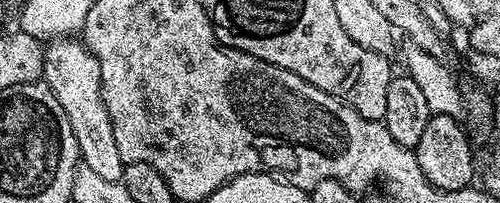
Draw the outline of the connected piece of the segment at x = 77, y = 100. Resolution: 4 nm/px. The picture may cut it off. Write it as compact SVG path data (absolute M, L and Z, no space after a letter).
M71 36L57 38L46 43L41 78L53 96L57 96L57 104L65 108L65 116L69 116L69 128L73 128L82 165L93 168L93 172L105 180L122 182L125 163L121 160L121 152L117 152L113 124L105 108L99 61L89 53L82 41Z

